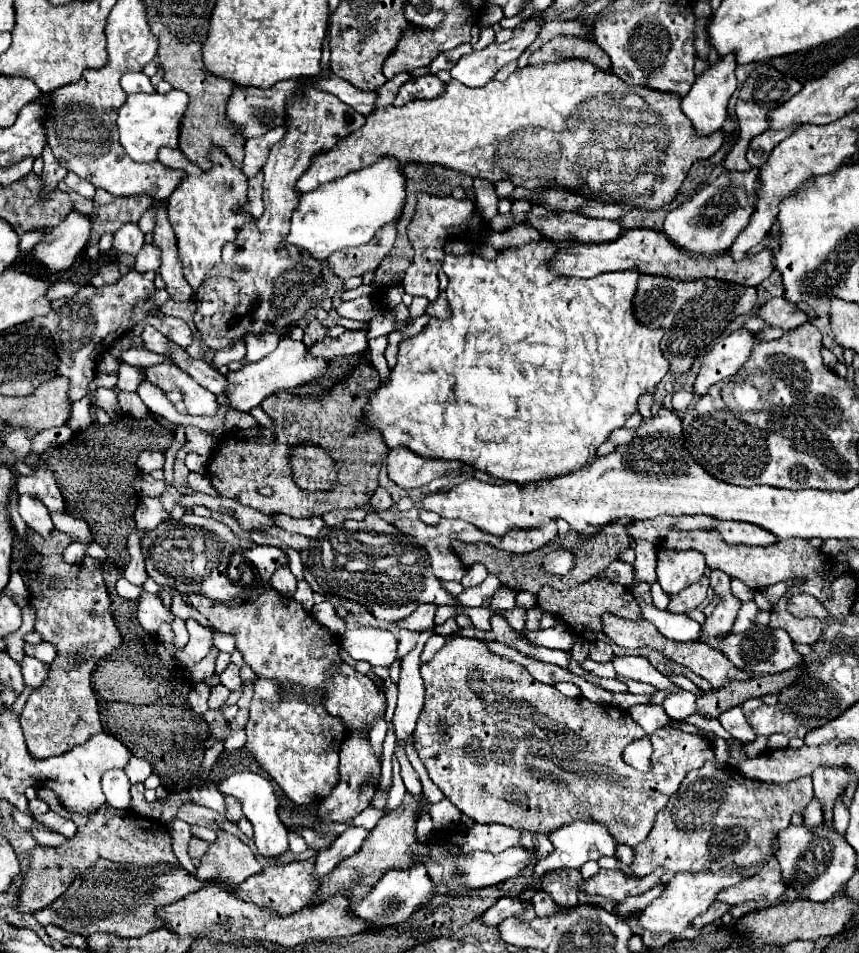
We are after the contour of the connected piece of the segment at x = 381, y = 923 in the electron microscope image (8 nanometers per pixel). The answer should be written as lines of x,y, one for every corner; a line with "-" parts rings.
412,864
406,870
386,872
386,876
382,876
382,880
378,880
378,884
374,884
368,898
364,898
358,904
354,914
358,918
362,918
364,922
370,922
374,930
380,930
386,926
396,926
396,924
406,922
416,910
428,906
434,896
436,896
436,888
434,888
428,872
426,872
426,866
424,864

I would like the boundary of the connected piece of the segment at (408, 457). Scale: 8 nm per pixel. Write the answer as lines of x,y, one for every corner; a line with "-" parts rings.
394,448
386,458
388,478
404,490
426,486
434,478
442,478
446,472
460,470
462,466
464,464
458,464
458,460
418,460
418,456
414,456
414,452
406,452
406,448

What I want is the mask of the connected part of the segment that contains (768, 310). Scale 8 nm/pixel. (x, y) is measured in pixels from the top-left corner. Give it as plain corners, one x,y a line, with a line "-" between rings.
782,296
772,298
766,304
762,304
758,308
756,316
762,318
764,322
768,322
770,326
778,326
782,330
792,330
806,322
806,314
798,312
798,308
790,308
790,304
786,304
786,300
782,300

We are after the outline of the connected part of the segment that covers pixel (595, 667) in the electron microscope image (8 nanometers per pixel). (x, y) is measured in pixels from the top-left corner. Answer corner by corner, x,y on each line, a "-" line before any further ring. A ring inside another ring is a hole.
587,658
583,662
580,662
580,666
589,673
598,676
599,678
615,679
618,676
614,670
612,662
601,664
594,662
590,658

